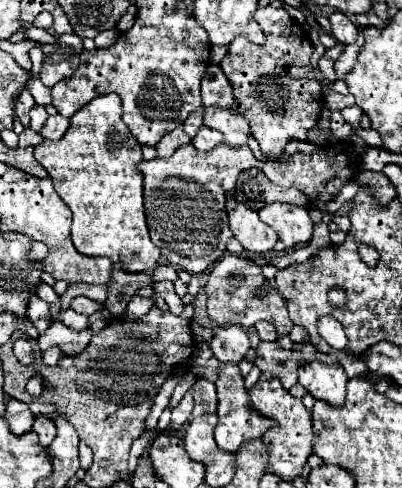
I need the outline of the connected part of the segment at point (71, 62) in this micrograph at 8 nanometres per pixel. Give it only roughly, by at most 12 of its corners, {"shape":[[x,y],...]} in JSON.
{"shape":[[75,33],[43,45],[39,79],[53,87],[73,75],[83,43]]}

